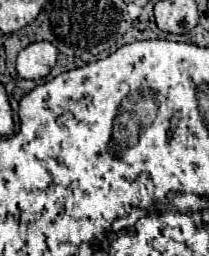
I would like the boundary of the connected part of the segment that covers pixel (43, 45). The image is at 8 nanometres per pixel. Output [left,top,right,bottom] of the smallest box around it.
[16,41,58,79]

